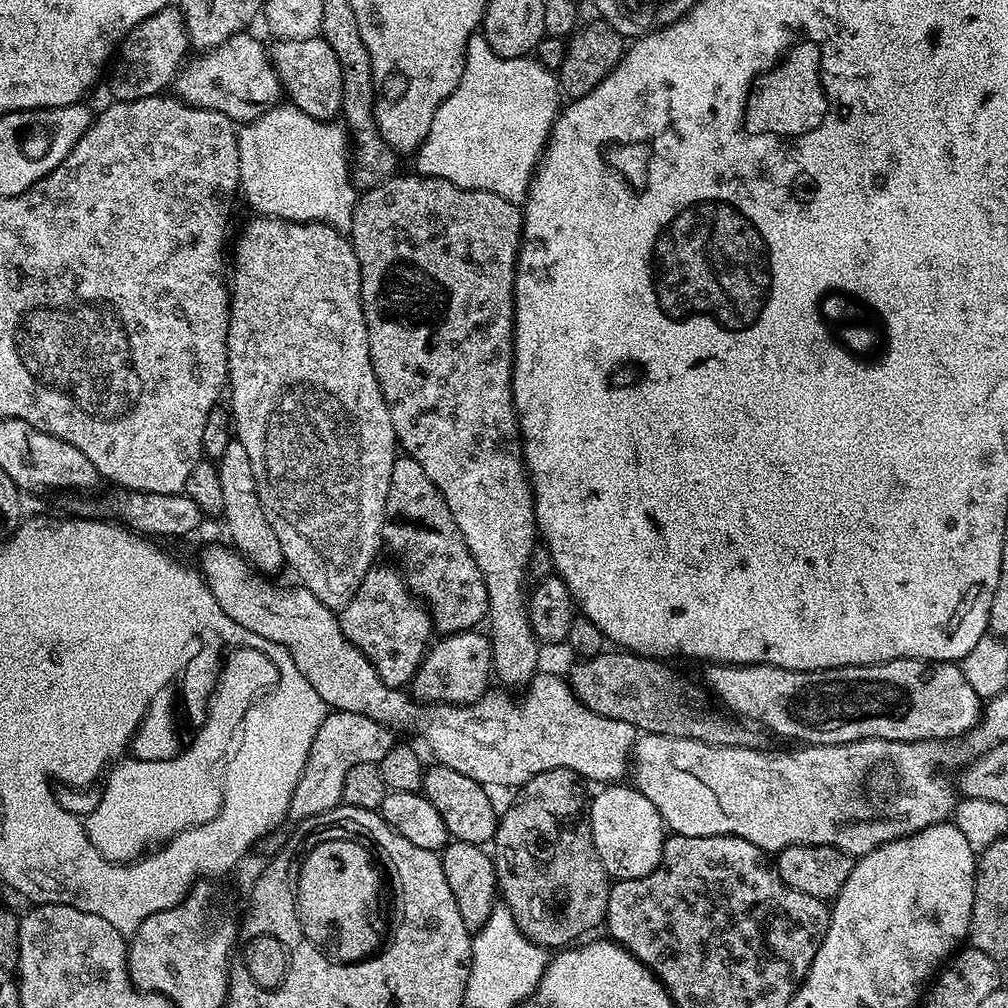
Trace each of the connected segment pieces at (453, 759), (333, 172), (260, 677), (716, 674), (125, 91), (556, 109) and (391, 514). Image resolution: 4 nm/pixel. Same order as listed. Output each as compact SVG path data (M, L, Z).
M216 544L204 552L202 575L208 582L210 594L214 594L214 602L222 606L222 614L238 622L241 630L258 634L288 651L290 658L294 658L294 666L302 670L302 678L306 678L306 682L310 682L310 686L318 690L322 702L329 709L374 718L374 722L384 724L397 733L417 732L424 739L425 746L432 751L431 759L435 763L450 766L450 770L458 770L458 774L466 774L466 778L474 778L474 782L492 790L519 789L521 784L530 782L530 778L555 768L576 772L588 782L601 780L599 783L604 786L623 781L629 775L632 748L636 745L638 730L630 726L630 722L606 718L587 708L572 693L572 687L563 675L555 676L552 672L544 672L545 670L537 671L523 689L524 697L517 704L512 704L511 698L504 692L488 690L479 700L473 700L470 704L432 702L425 706L413 699L407 691L393 690L384 685L368 656L362 654L362 650L358 650L358 646L354 646L354 642L350 642L346 634L342 634L339 615L318 602L318 598L314 598L310 590L303 586L278 588L252 576L251 571L253 569L249 563L231 547L223 548Z
M281 103L239 129L238 162L239 191L242 196L244 192L253 213L303 224L329 224L342 233L351 229L358 189L350 179L350 136L343 123L310 118L291 103Z
M238 646L229 652L223 659L207 718L190 745L187 743L172 759L123 759L107 773L106 786L84 825L91 844L108 861L131 863L185 829L210 822L219 814L224 801L224 765L233 738L255 698L277 682L277 667L257 648Z
M891 660L885 664L859 664L856 668L821 668L819 672L795 672L773 664L713 663L705 668L709 690L733 717L751 722L765 733L800 740L796 742L808 746L859 740L952 740L971 730L980 721L982 711L981 696L970 686L963 667L951 660Z
M169 4L158 14L144 19L121 40L117 60L113 63L110 98L114 102L137 101L138 98L161 95L167 89L165 87L175 81L189 48L187 27L179 7Z
M482 34L468 38L462 78L450 94L452 120L484 120L484 190L506 198L511 204L523 205L532 184L532 173L548 147L548 135L560 114L562 93L557 73L528 56L500 56Z
M407 454L397 455L394 462L394 470L390 474L390 490L386 498L384 515L386 519L380 531L383 543L386 548L388 544L389 550L400 559L400 564L398 563L399 571L404 579L408 581L408 588L412 595L419 598L424 607L428 609L428 614L432 618L433 629L440 634L466 632L475 629L479 625L476 623L480 619L483 621L488 614L488 595L486 594L486 582L482 582L482 570L478 570L478 562L474 562L474 554L470 554L470 550L466 546L466 538L462 538L462 530L458 530L458 522L454 522L454 514L450 514L450 506L446 506L446 498L442 498L438 486L434 486L434 482L430 482L430 477L426 475L426 470L422 470L422 466L418 466L418 462L414 462L414 458L410 458Z

